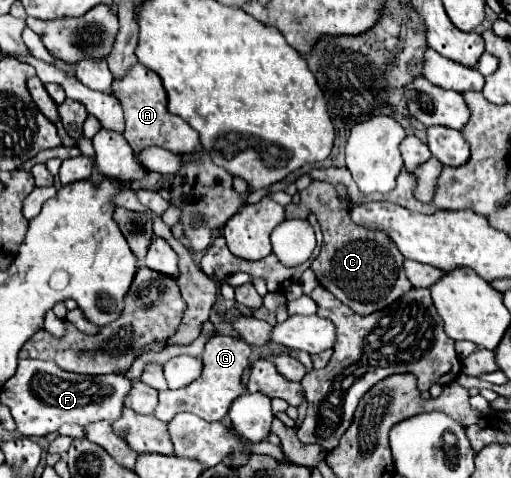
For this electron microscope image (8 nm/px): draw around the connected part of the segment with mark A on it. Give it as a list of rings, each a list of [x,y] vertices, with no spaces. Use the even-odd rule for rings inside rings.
[[[136,64],[122,80],[114,80],[112,94],[120,100],[126,118],[126,132],[124,138],[134,148],[134,152],[142,150],[144,146],[160,146],[176,154],[192,152],[200,146],[200,138],[190,124],[186,124],[180,116],[168,114],[168,96],[166,90],[152,70]]]

